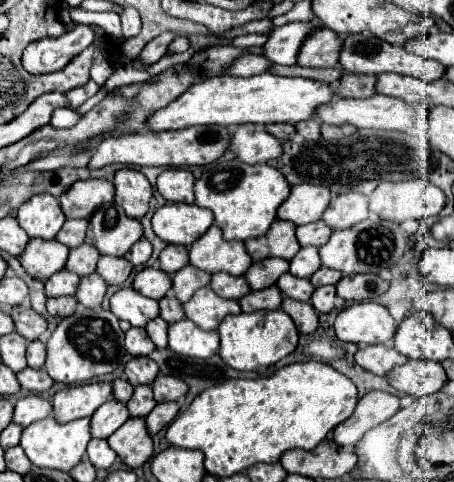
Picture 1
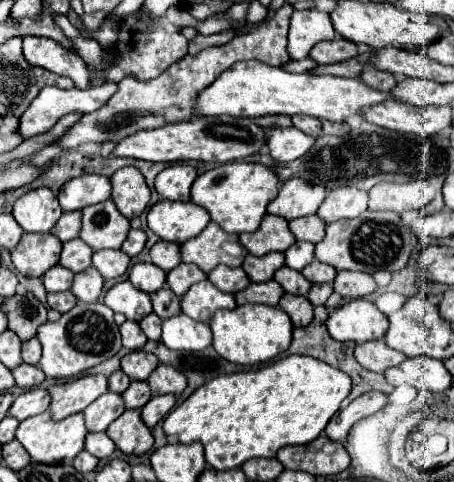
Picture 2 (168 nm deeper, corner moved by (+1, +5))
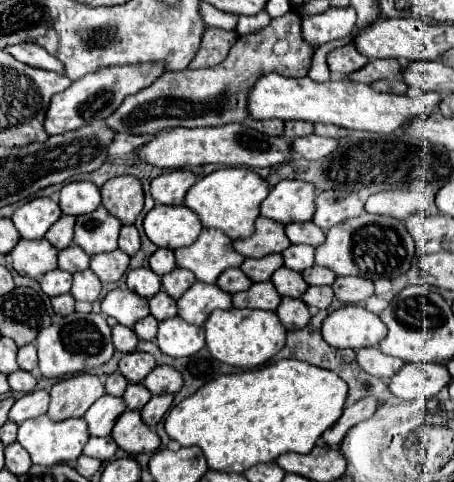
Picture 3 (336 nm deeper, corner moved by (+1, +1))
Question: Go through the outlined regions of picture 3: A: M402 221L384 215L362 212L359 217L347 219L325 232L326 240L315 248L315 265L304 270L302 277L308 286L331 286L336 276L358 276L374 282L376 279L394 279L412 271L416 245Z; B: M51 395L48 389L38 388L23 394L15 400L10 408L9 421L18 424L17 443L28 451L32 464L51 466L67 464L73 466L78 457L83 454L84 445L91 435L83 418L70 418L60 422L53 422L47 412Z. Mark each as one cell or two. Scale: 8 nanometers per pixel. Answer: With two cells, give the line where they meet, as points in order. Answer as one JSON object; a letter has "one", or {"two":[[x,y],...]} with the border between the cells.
{"A":{"two":[[315,264],[326,266],[337,275]]},"B":{"two":[[46,414],[27,418],[19,426]]}}

